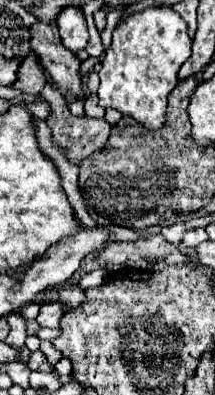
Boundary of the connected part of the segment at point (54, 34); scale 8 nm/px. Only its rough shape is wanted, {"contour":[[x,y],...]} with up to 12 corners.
{"contour":[[55,23],[31,25],[31,49],[49,77],[85,101],[79,57]]}

